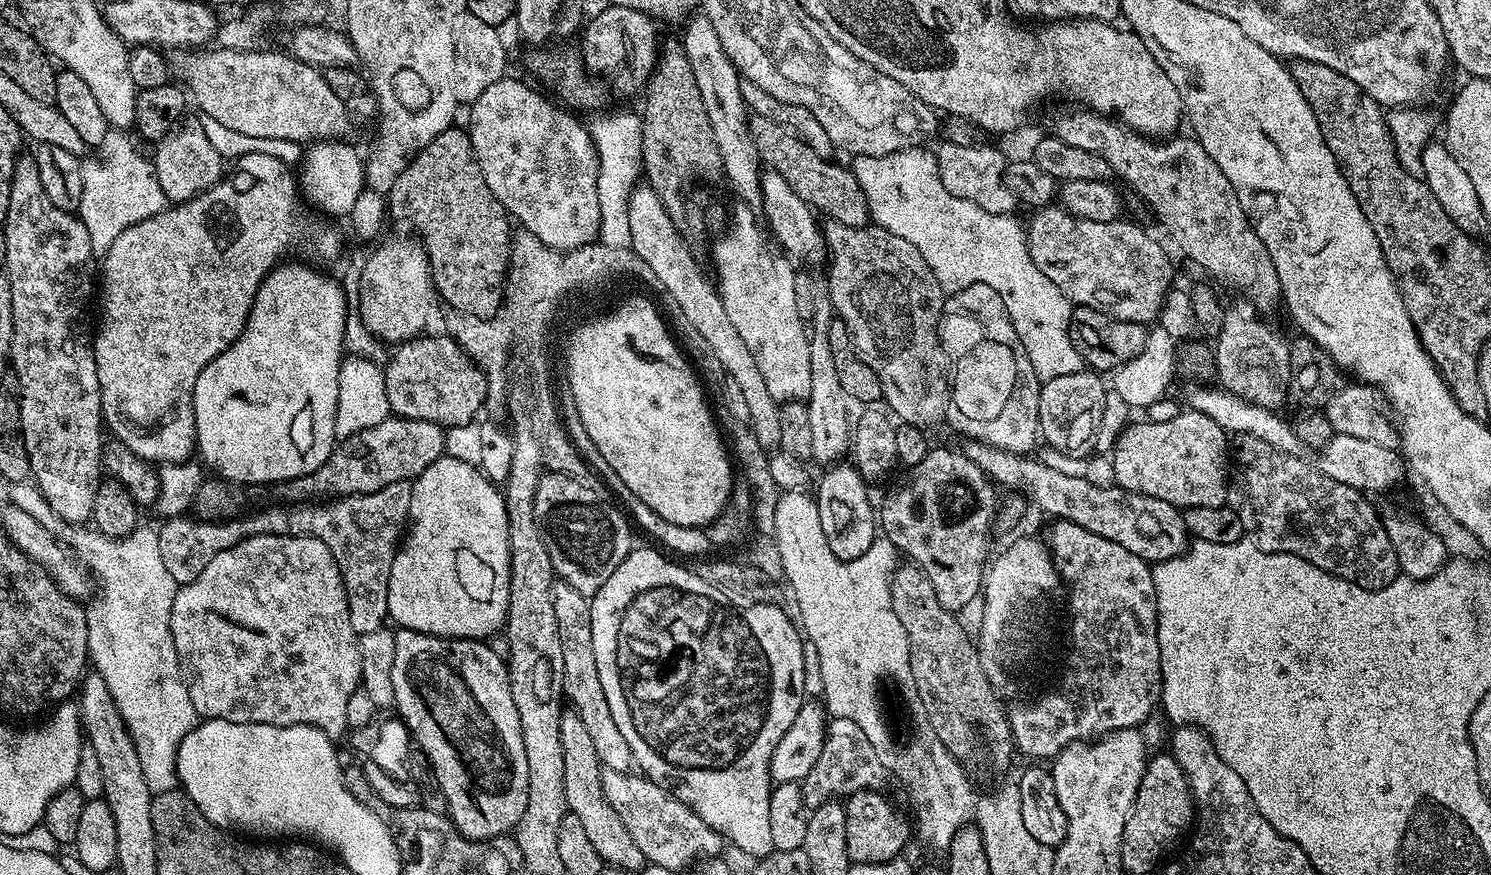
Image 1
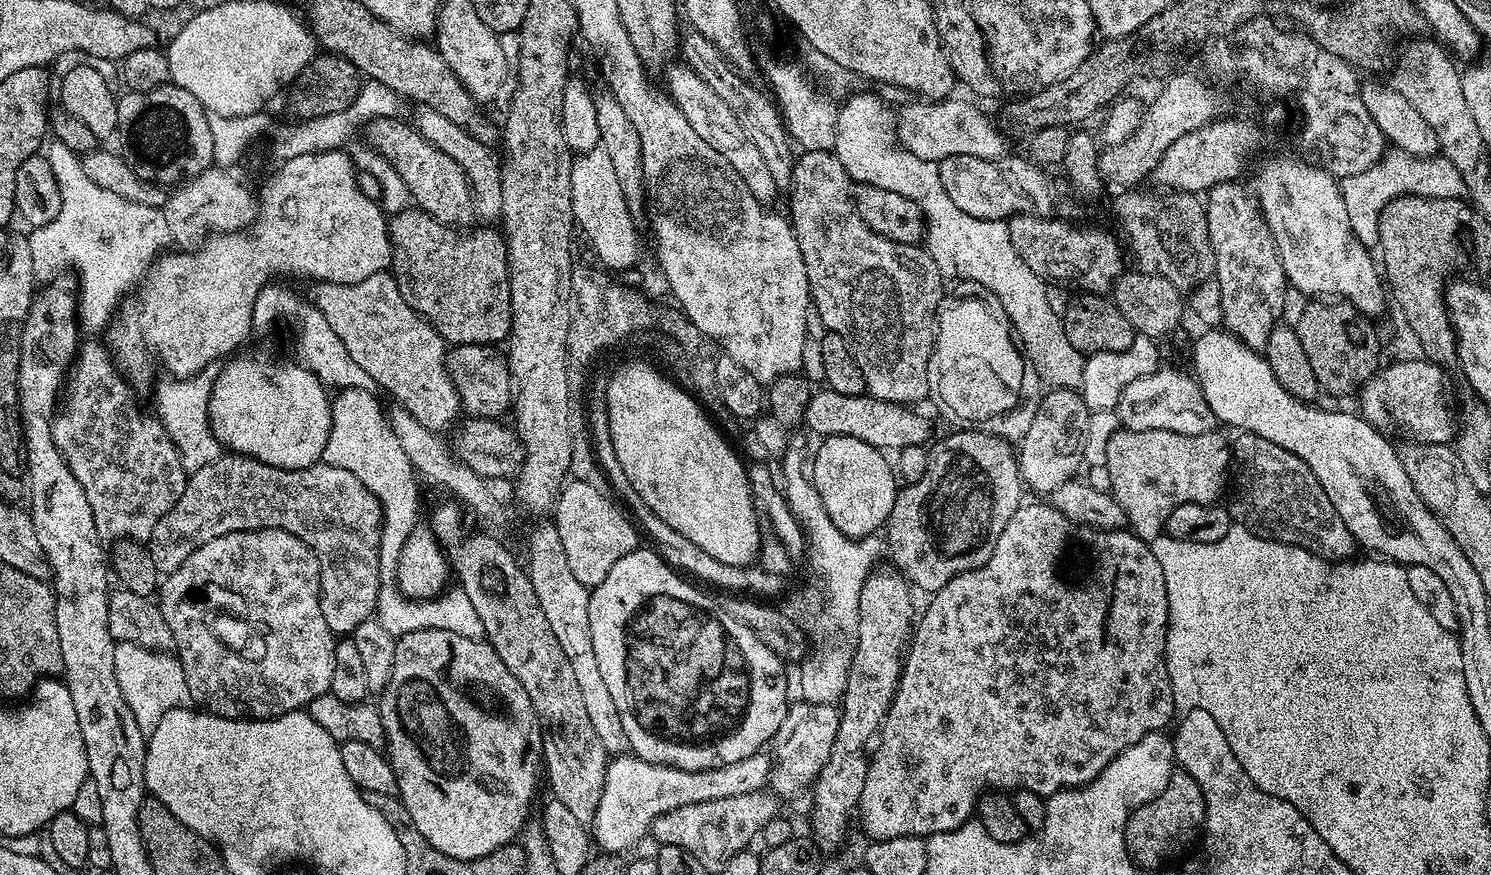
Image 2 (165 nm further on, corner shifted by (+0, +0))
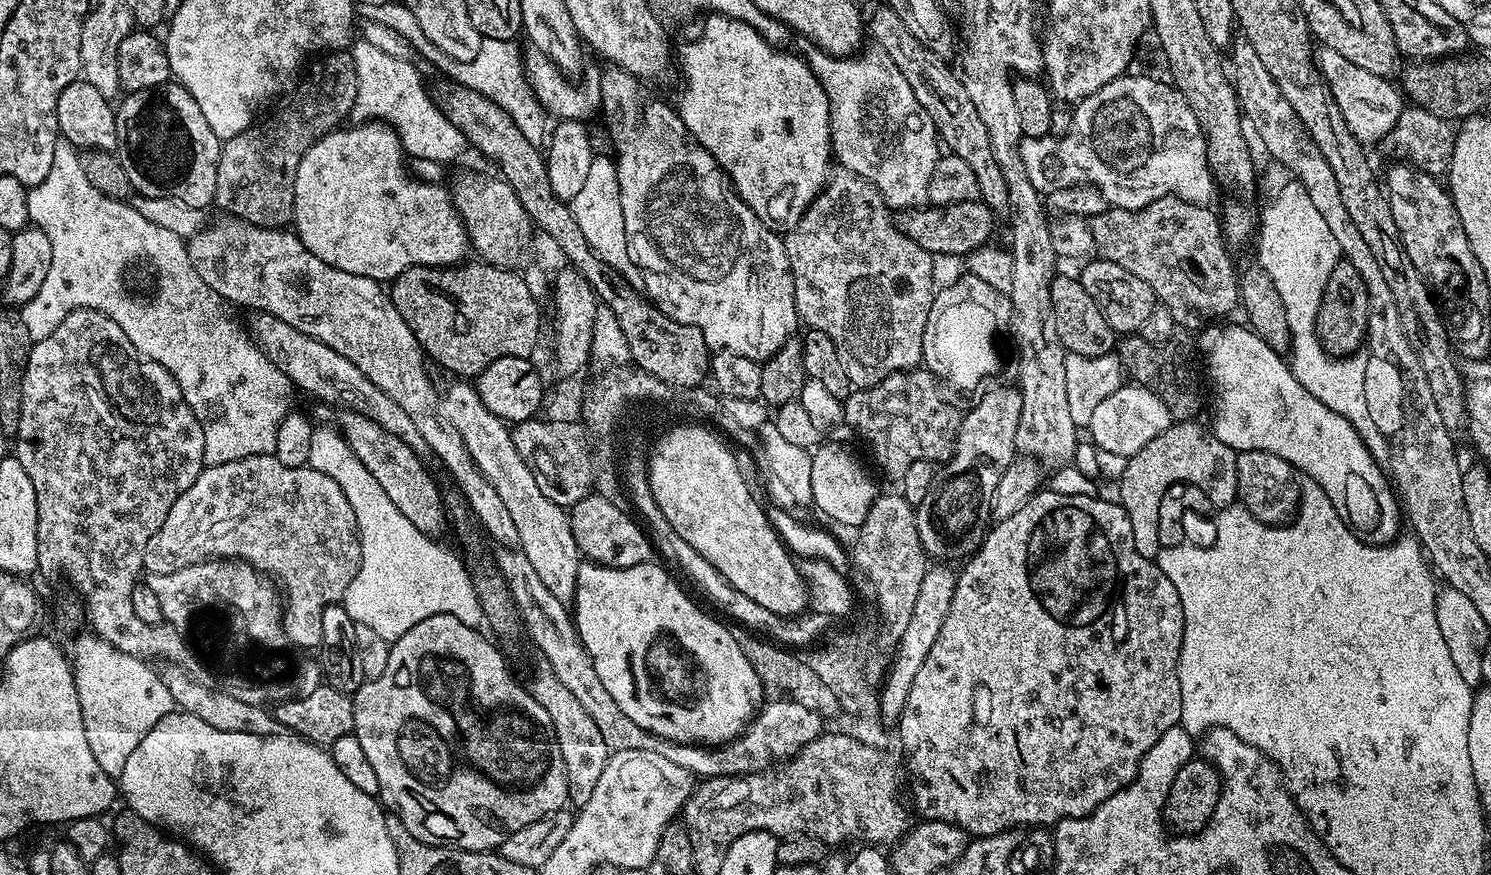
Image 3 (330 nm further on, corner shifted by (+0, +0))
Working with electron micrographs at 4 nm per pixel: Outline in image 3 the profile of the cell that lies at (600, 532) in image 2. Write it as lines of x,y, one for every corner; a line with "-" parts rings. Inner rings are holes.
589,494
577,502
570,510
570,519
574,542
581,557
585,561
601,564
603,568
629,568
649,563
653,559
649,533
630,517
628,512
623,512
613,502
597,494

